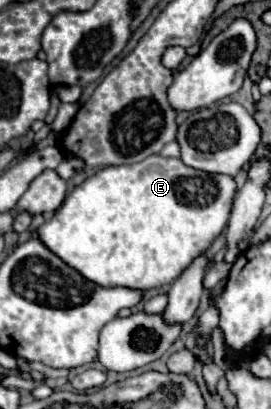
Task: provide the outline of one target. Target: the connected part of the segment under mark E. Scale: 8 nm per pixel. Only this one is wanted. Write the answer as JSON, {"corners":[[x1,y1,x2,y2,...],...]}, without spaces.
{"corners":[[151,156,137,164,95,170,63,200,57,214,39,228,43,244,63,262,99,286,151,290,171,284,197,256,217,240,229,222,237,182,227,174,209,174,185,166,179,158]]}

